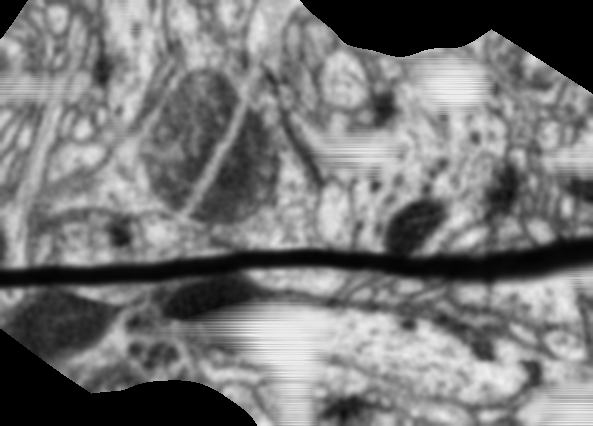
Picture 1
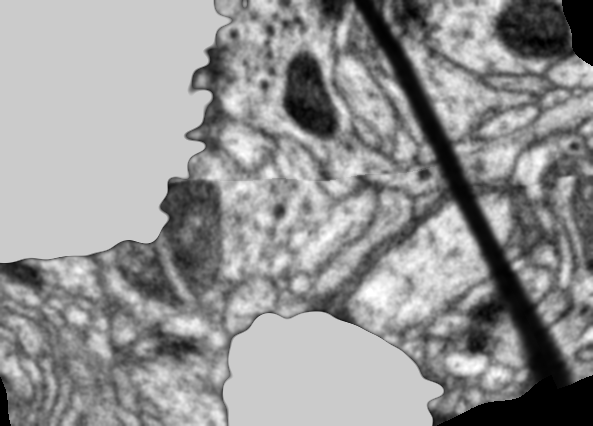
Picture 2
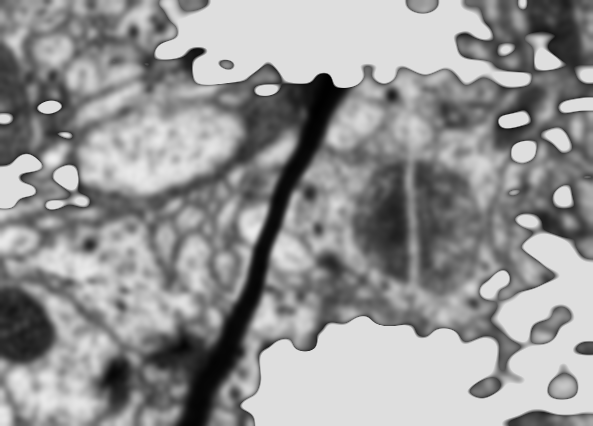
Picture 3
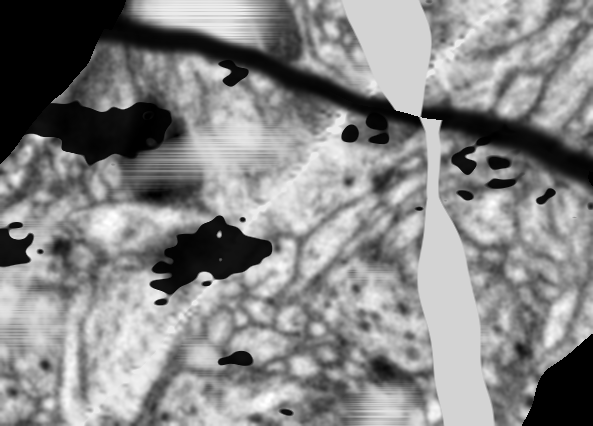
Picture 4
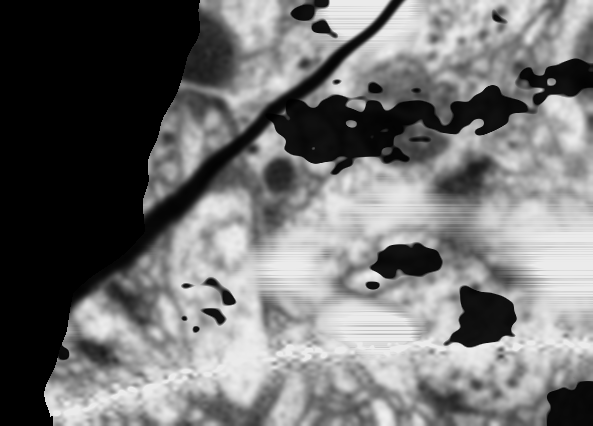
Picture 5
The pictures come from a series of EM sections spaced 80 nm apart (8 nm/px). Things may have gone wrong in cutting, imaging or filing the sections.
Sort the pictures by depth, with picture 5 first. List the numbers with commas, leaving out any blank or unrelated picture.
5, 2, 1, 3, 4

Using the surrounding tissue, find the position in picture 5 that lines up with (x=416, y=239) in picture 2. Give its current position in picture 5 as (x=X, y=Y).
(x=251, y=295)

